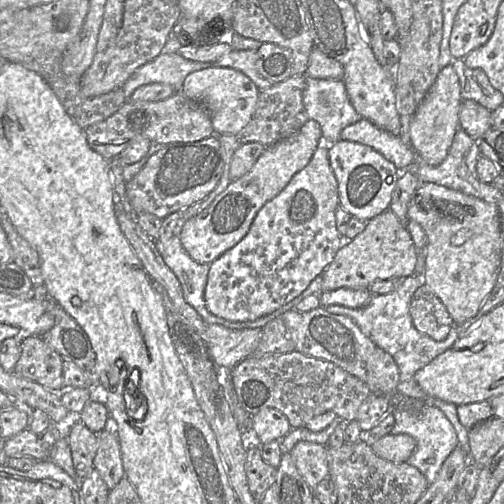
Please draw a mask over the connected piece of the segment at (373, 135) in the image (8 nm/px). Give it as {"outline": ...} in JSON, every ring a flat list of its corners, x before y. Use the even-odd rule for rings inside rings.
{"outline":[[367,119,346,126,339,139,369,146,382,154,398,170,415,167,416,152,400,136,382,130]]}

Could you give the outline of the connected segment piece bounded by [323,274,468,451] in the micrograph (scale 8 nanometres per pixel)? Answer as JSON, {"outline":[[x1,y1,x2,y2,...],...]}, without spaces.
{"outline":[[413,274,403,278,397,288,388,294,372,294,369,302,364,307,347,308,330,305,323,308,332,314,349,317,375,345,390,354,399,369,397,392,404,397,424,401,425,405,439,408,453,425,458,444,468,451,468,429,458,419,457,406,428,396,414,379,414,375,418,370,449,349,458,338,459,324,454,324,447,336,441,341,436,341,415,328,410,315,410,302,414,292,422,283,421,276]]}

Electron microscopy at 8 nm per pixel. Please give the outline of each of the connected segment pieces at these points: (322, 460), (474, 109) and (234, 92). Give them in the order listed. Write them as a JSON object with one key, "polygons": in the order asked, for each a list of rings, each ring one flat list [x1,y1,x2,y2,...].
{"polygons":[[[300,441,293,447,290,454,298,472,311,490,320,481,329,478,326,445]],[[463,100,459,109,459,127,479,141,492,127,492,112,474,100]],[[210,67,191,72,183,81,181,92,185,97,202,103,208,110,214,135,236,134,249,122,257,103,259,90,244,74,231,68]]]}

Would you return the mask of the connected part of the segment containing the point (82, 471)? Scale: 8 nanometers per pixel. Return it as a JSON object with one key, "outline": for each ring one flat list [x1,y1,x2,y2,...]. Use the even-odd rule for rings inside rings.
{"outline":[[76,420,70,429,68,443,77,477,82,480,94,469,93,460,98,448,98,434]]}

